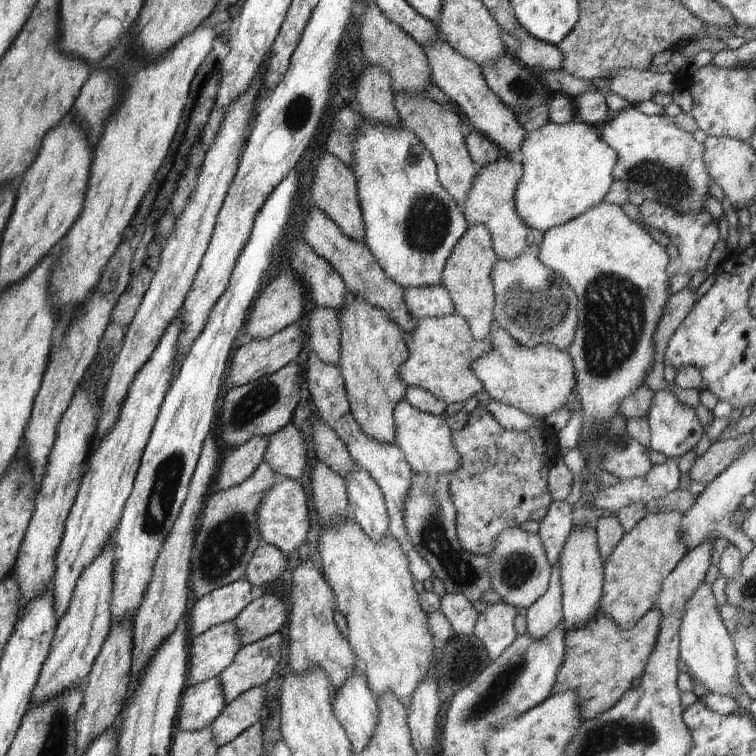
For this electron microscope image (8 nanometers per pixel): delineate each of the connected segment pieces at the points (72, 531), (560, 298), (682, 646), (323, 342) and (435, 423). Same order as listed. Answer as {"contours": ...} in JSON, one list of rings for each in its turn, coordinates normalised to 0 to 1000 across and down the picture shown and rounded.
{"contours":[[[[235,413],[233,421],[222,429],[222,434],[220,434],[217,444],[212,447],[206,463],[201,466],[198,476],[185,487],[185,492],[177,500],[177,505],[172,508],[169,521],[167,521],[167,526],[164,526],[164,532],[159,537],[159,548],[153,553],[151,566],[123,590],[115,614],[115,623],[108,632],[101,661],[98,661],[98,668],[87,688],[86,704],[74,733],[73,759],[66,779],[69,780],[69,786],[71,786],[71,812],[74,812],[77,821],[87,812],[87,807],[93,802],[93,794],[97,794],[98,775],[101,775],[106,759],[135,733],[135,725],[143,720],[148,704],[155,701],[159,694],[161,675],[164,673],[167,661],[169,661],[175,652],[188,601],[190,601],[190,595],[204,567],[214,532],[228,508],[228,487],[230,487],[233,471],[235,471],[233,463],[235,463],[235,444],[238,444],[238,439],[241,439],[241,426],[238,426],[238,413]]],[[[702,323],[683,341],[659,343],[653,348],[648,358],[656,389],[653,429],[661,430],[698,460],[729,455],[749,464],[763,435],[763,392],[742,362],[713,345],[712,332],[713,324]]],[[[933,769],[918,780],[903,807],[898,832],[898,869],[910,880],[911,890],[918,898],[931,905],[944,919],[964,919],[972,925],[974,917],[984,914],[975,894],[975,866],[972,865],[970,844],[960,835],[960,828],[956,828],[951,815],[948,795],[943,788],[940,775]]],[[[426,405],[410,407],[406,448],[409,460],[426,480],[450,487],[451,442],[448,419],[442,410]]],[[[537,528],[526,530],[521,545],[522,582],[521,586],[529,593],[533,603],[549,626],[562,626],[563,628],[585,628],[586,626],[595,631],[603,620],[607,619],[607,602],[598,586],[597,566],[591,562],[587,550],[566,548],[542,537]]]]}

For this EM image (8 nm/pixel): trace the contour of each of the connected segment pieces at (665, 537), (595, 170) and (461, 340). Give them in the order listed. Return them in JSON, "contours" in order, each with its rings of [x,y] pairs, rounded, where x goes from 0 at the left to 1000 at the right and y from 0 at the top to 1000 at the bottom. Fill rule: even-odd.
{"contours":[[[[856,680],[831,705],[824,708],[812,729],[798,741],[799,774],[792,795],[792,810],[810,820],[817,832],[829,833],[841,827],[861,806],[874,770],[896,751],[909,733],[898,712],[903,680]]],[[[762,157],[742,165],[725,161],[697,176],[690,187],[687,213],[692,217],[692,229],[680,255],[684,284],[696,299],[722,307],[799,266],[798,262],[813,237],[810,224],[815,217],[816,204],[800,185],[796,185],[792,169]]],[[[607,414],[581,419],[563,419],[550,423],[548,437],[542,439],[538,459],[541,472],[528,487],[528,496],[540,512],[556,512],[570,519],[579,529],[585,529],[591,536],[598,533],[614,533],[623,524],[639,516],[638,505],[624,492],[622,479],[636,472],[639,468],[651,463],[649,450],[630,450],[623,440],[619,426],[611,421]]]]}

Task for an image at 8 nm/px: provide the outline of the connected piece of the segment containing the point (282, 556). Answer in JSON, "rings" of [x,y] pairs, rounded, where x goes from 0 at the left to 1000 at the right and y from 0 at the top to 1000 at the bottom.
{"rings":[[[347,717],[336,728],[321,765],[328,767],[331,774],[352,776],[356,771],[365,770],[380,751],[382,751],[381,733]]]}

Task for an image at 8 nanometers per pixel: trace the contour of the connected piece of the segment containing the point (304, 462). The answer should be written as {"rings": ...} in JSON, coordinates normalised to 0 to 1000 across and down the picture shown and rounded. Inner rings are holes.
{"rings":[[[382,560],[369,571],[360,574],[356,582],[348,611],[357,614],[362,624],[377,632],[399,632],[409,611],[407,575]]]}

